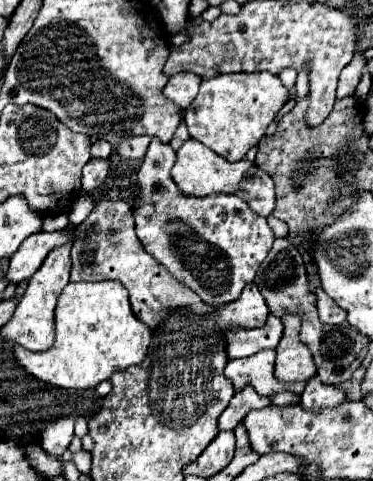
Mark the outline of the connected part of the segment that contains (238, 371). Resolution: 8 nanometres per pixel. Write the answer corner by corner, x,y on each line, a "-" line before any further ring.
261,350
249,358
229,360
225,366
225,376
233,384
235,392
243,390
247,384
253,386
261,396
269,396
275,392
291,390
301,394
305,382
279,382
273,374
275,366
275,350

